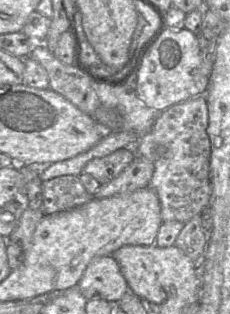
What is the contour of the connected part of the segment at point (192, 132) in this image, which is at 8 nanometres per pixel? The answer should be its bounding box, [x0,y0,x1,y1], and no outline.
[134,96,211,224]

